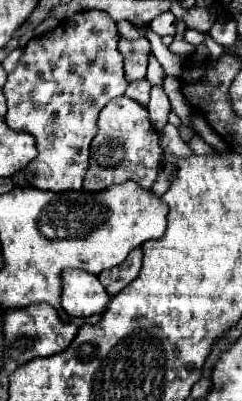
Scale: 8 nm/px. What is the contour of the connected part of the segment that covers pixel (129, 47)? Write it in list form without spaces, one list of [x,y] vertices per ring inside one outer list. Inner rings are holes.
[[[147,38],[139,40],[119,40],[121,54],[125,58],[125,80],[135,82],[143,80],[147,76],[147,54],[151,50],[151,44]]]

